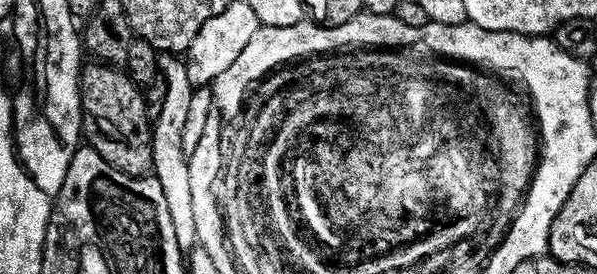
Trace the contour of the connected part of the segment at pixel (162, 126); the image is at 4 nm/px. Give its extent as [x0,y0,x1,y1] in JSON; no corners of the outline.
[152,53,198,253]

